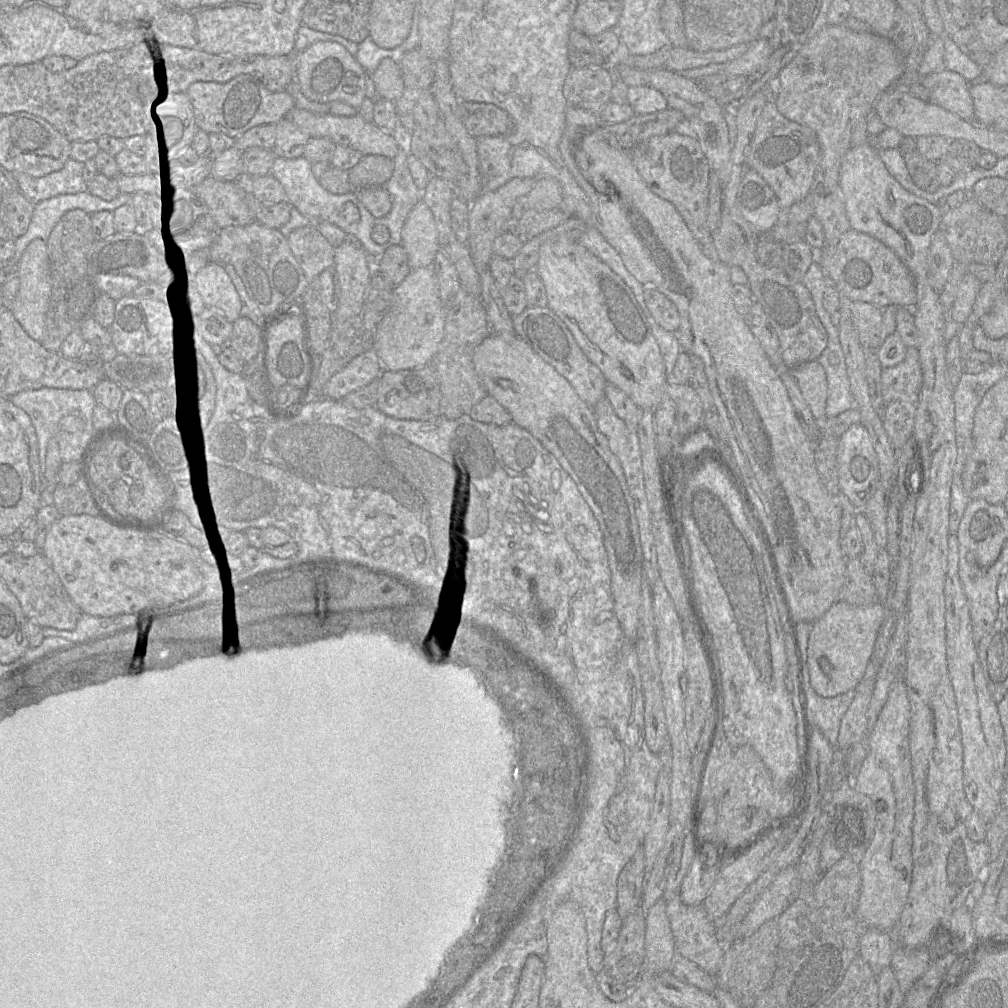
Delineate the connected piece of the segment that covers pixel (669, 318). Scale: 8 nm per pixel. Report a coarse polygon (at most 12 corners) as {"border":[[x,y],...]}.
{"border":[[651,286],[643,297],[659,326],[676,333],[680,316],[674,303]]}

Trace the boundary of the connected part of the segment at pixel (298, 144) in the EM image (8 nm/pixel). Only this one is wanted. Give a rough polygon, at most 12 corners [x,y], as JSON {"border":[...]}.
{"border":[[284,118],[276,125],[277,157],[299,158],[311,137]]}

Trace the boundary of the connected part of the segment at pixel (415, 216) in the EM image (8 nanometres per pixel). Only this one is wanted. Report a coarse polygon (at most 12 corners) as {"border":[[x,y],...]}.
{"border":[[423,200],[406,218],[401,245],[411,269],[432,267],[440,246]]}

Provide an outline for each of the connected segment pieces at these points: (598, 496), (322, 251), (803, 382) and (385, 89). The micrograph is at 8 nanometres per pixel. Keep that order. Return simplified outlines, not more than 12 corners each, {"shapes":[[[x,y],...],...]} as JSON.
{"shapes":[[[515,334],[473,364],[591,508],[634,642],[643,575],[622,466],[592,407]],[[315,226],[287,242],[309,283],[334,266],[335,247]],[[816,360],[790,370],[814,418],[826,417],[827,379]],[[390,58],[373,73],[378,98],[393,102],[406,89],[399,64]]]}

